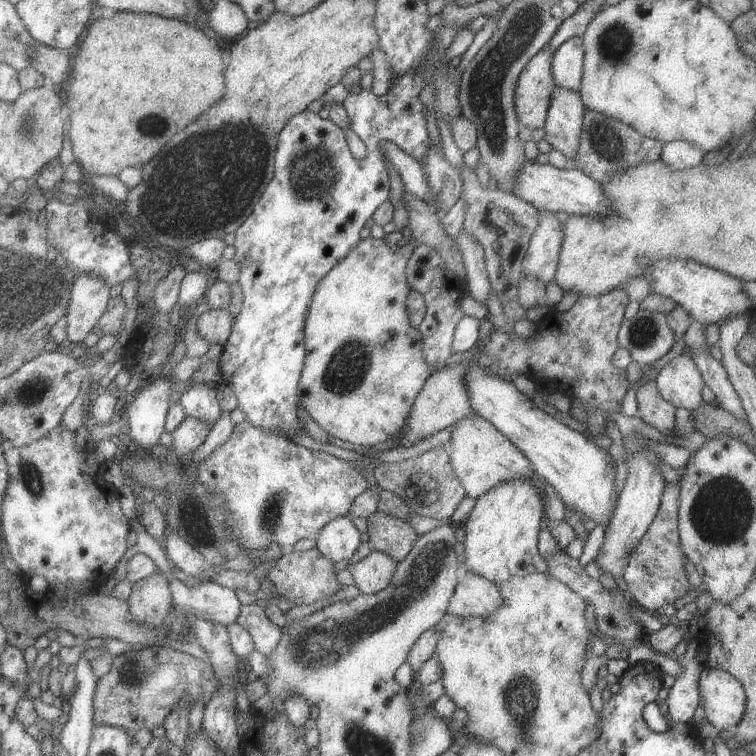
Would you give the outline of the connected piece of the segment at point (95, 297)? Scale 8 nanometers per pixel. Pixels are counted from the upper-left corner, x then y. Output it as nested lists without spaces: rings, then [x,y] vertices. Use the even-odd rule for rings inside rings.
[[[78,274],[74,281],[70,302],[68,303],[67,312],[67,338],[68,344],[72,346],[82,346],[82,340],[92,332],[92,328],[96,326],[96,322],[100,320],[100,316],[107,310],[108,300],[110,299],[110,286],[106,284],[106,280],[98,274]]]

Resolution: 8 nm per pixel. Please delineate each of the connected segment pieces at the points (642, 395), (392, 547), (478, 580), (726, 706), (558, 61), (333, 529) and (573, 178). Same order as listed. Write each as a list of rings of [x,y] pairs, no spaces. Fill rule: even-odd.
[[[656,380],[643,382],[636,390],[638,416],[664,433],[672,433],[676,426],[676,409],[657,388]]]
[[[382,512],[370,514],[366,522],[370,546],[392,556],[398,563],[408,556],[419,537],[410,522]]]
[[[462,569],[458,573],[457,585],[448,603],[449,614],[454,617],[490,616],[502,606],[502,594],[497,583],[486,580],[470,570]]]
[[[705,666],[699,676],[699,693],[708,722],[718,730],[738,726],[746,712],[742,683],[725,670]]]
[[[582,37],[569,38],[552,56],[552,74],[557,86],[579,92],[585,48]]]
[[[349,515],[335,518],[322,528],[316,536],[317,549],[328,560],[340,565],[343,560],[350,560],[362,543],[362,534],[356,528]]]
[[[527,159],[522,166],[522,170],[514,176],[514,194],[535,206],[540,212],[557,213],[559,215],[572,215],[578,216],[580,214],[610,214],[610,204],[614,201],[608,200],[602,186],[590,176],[586,176],[583,170],[574,169],[561,169],[555,167],[552,163],[540,164],[537,160]]]

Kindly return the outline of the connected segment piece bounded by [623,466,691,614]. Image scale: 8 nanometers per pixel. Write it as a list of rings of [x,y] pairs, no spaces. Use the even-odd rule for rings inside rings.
[[[686,467],[675,470],[681,476],[678,484],[666,482],[664,494],[660,498],[660,508],[656,518],[648,527],[646,534],[637,544],[631,557],[628,559],[628,566],[624,570],[623,578],[628,585],[628,597],[639,608],[646,608],[649,613],[655,612],[666,604],[674,604],[691,590],[686,575],[686,556],[681,548],[679,538],[679,502],[680,502],[680,483]]]

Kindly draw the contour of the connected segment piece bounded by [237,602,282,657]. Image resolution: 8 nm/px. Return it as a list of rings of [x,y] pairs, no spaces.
[[[263,603],[242,605],[238,624],[243,626],[252,635],[255,650],[261,652],[265,657],[274,652],[274,648],[280,642],[282,629],[266,615]]]

